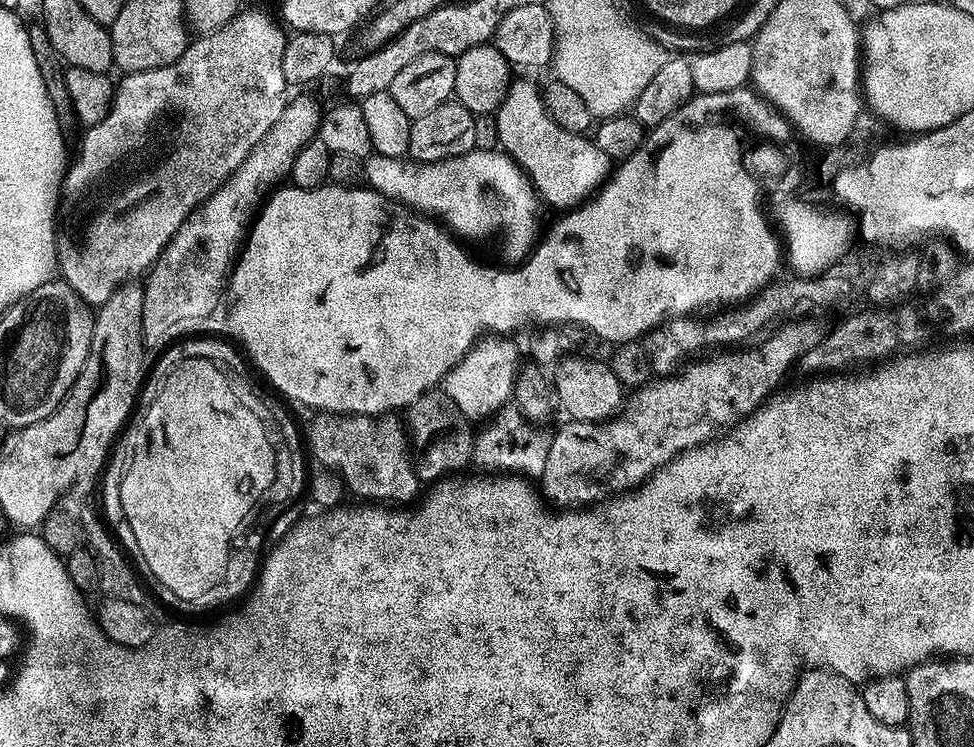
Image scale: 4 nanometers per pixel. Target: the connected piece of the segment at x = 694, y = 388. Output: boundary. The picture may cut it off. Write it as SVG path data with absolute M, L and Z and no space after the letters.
M806 329L788 330L774 335L762 348L750 352L738 350L734 356L720 356L714 360L704 360L701 364L690 364L681 374L665 376L646 384L635 393L636 405L632 409L629 407L623 414L607 422L569 419L568 424L562 425L549 439L546 466L538 478L543 499L549 505L557 504L560 510L583 510L640 488L664 465L684 452L715 441L725 430L764 407L773 395L771 392L779 386L780 379L787 374L788 367L791 364L793 367L800 355L812 348L813 343L814 336Z

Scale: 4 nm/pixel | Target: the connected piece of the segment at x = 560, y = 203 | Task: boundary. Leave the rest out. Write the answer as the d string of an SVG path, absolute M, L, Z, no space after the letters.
M513 79L508 86L506 98L500 103L499 108L494 113L497 122L498 138L500 139L499 147L508 155L517 166L528 175L532 182L533 188L536 189L536 195L541 201L544 200L556 210L571 210L584 203L597 191L592 185L592 176L601 178L600 174L592 174L594 168L594 158L600 158L598 146L587 135L562 130L544 105L544 98L539 87L535 88L528 80Z

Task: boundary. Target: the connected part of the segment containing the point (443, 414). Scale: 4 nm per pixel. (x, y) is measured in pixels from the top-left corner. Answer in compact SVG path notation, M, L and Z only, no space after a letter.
M433 390L422 398L415 400L411 408L407 409L407 427L410 429L411 441L421 448L424 453L418 456L417 472L422 482L439 481L460 474L464 467L473 463L472 451L475 448L473 425L454 406L454 402L445 396L443 391Z

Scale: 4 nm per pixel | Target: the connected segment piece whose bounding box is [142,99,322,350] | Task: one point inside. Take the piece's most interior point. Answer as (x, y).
(187, 282)

